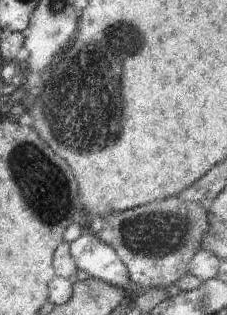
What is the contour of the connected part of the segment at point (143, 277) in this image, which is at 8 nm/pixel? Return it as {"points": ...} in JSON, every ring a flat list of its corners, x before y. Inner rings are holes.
{"points":[[180,197,113,213,104,222,103,230,96,236,116,251,127,266,129,277,144,290,166,288,190,274,188,263,202,250,203,236,211,226,207,204,186,202]]}

